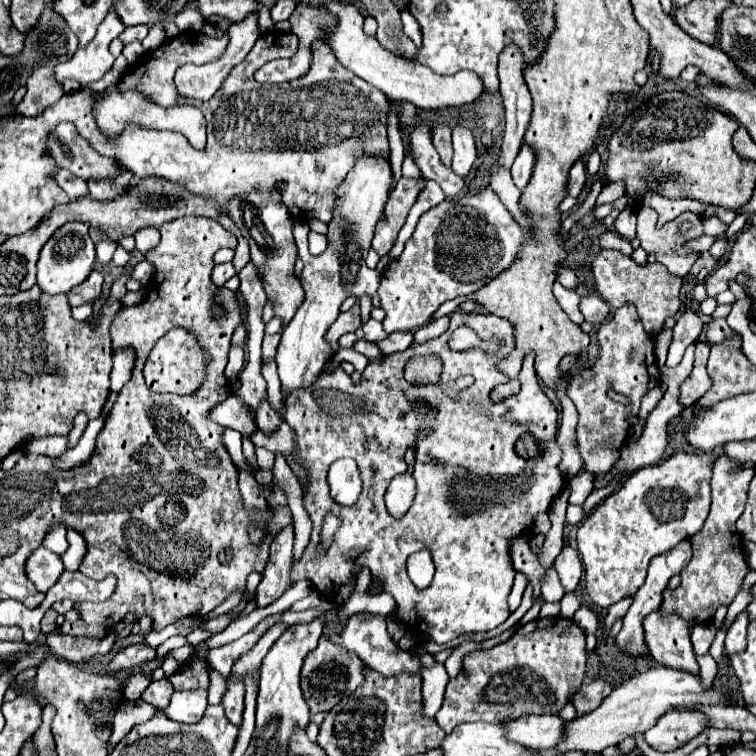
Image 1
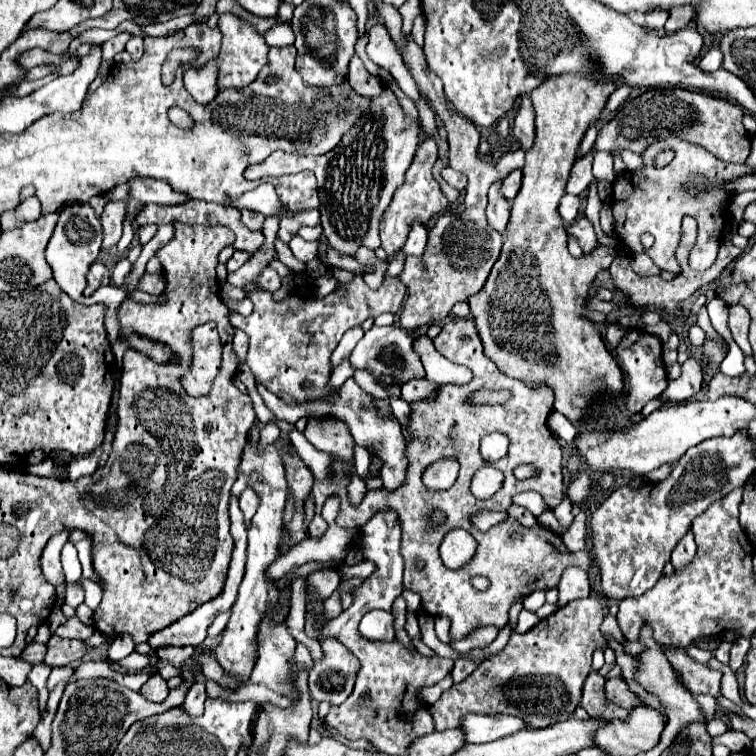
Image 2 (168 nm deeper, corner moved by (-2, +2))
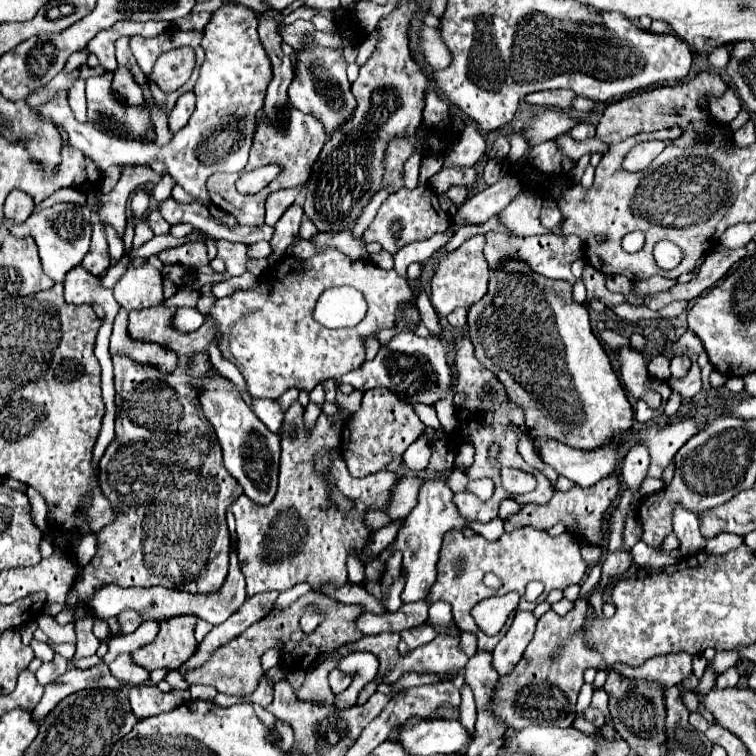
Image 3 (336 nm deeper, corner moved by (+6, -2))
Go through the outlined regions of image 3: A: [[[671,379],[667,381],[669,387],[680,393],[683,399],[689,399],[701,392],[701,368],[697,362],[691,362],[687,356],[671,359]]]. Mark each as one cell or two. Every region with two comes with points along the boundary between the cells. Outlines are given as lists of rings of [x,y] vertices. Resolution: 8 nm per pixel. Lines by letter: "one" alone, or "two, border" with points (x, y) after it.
A: two, border (693, 362), (689, 371), (682, 377), (671, 378)

